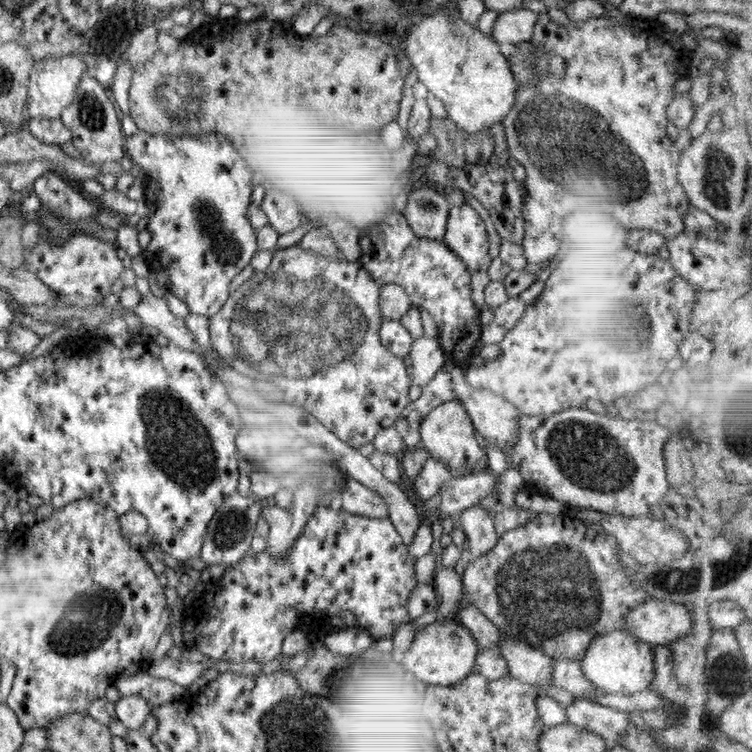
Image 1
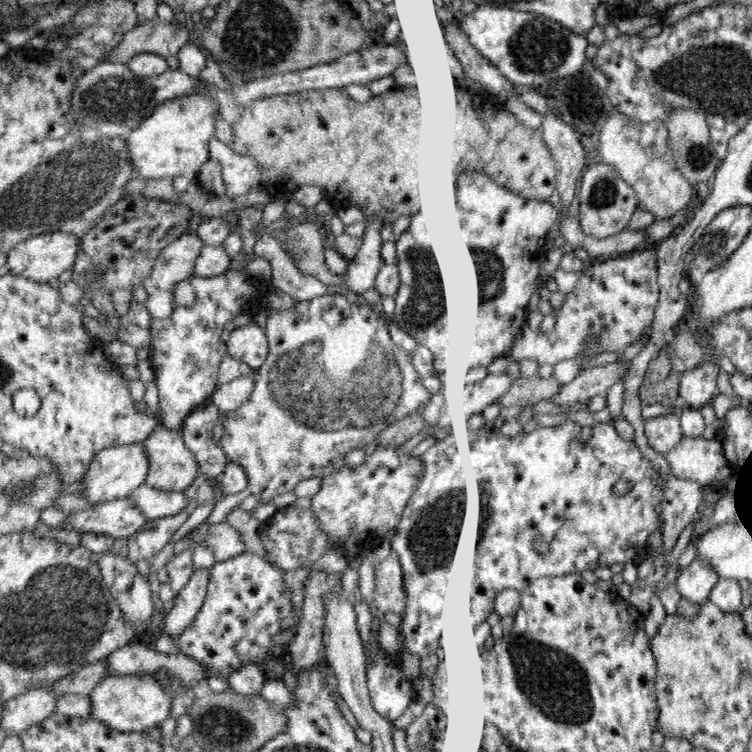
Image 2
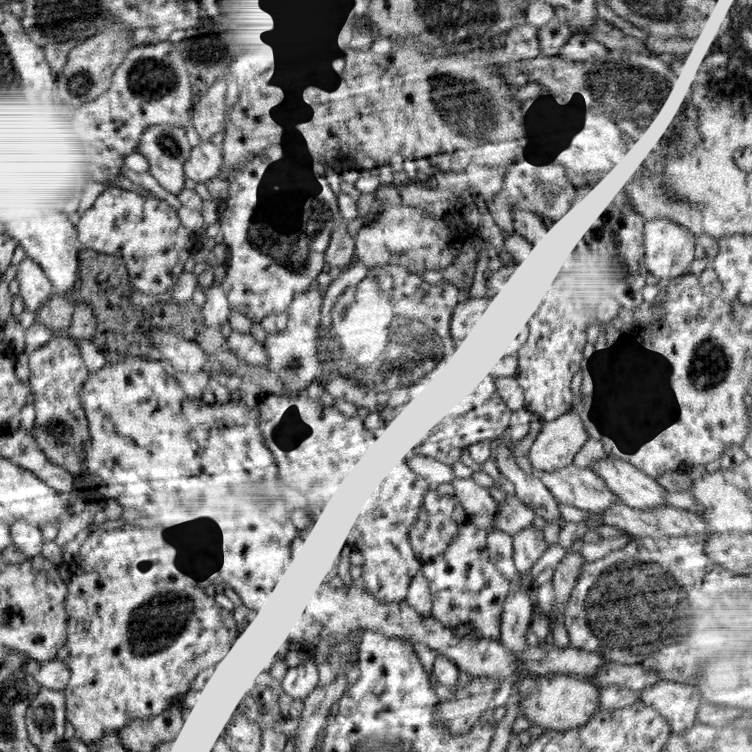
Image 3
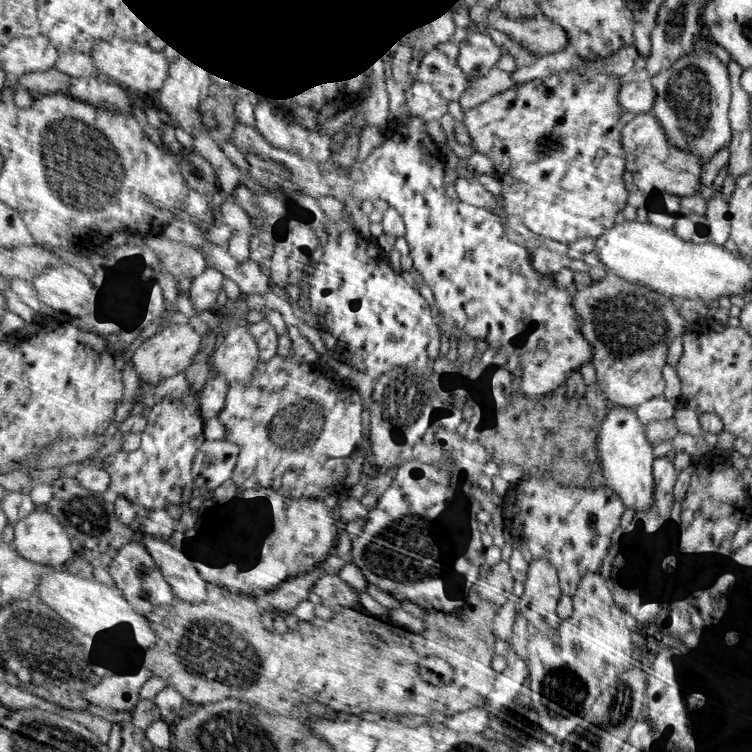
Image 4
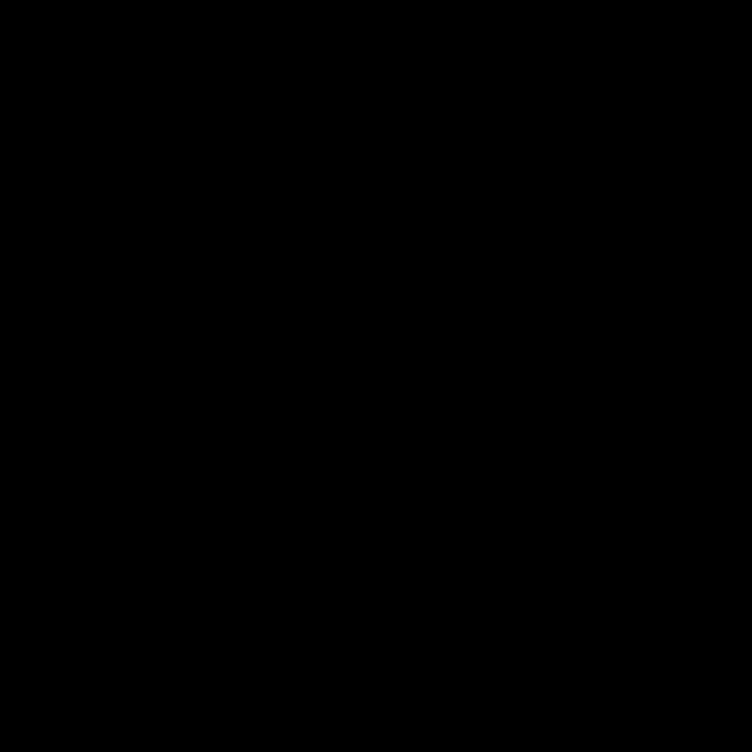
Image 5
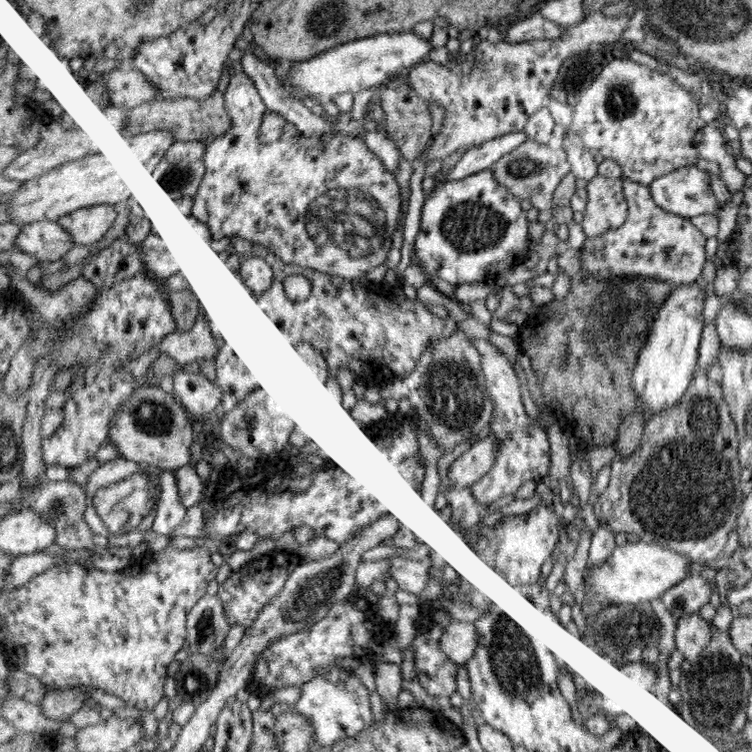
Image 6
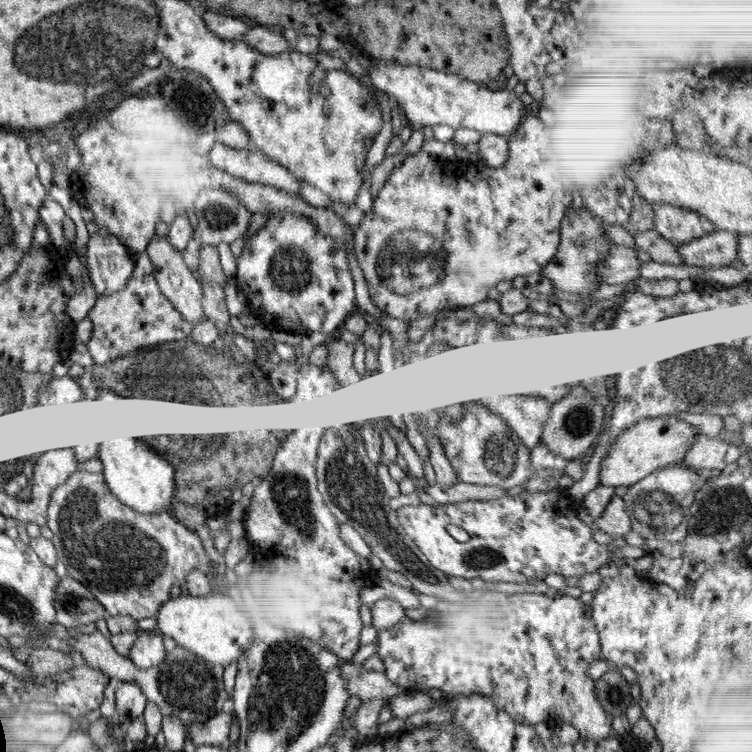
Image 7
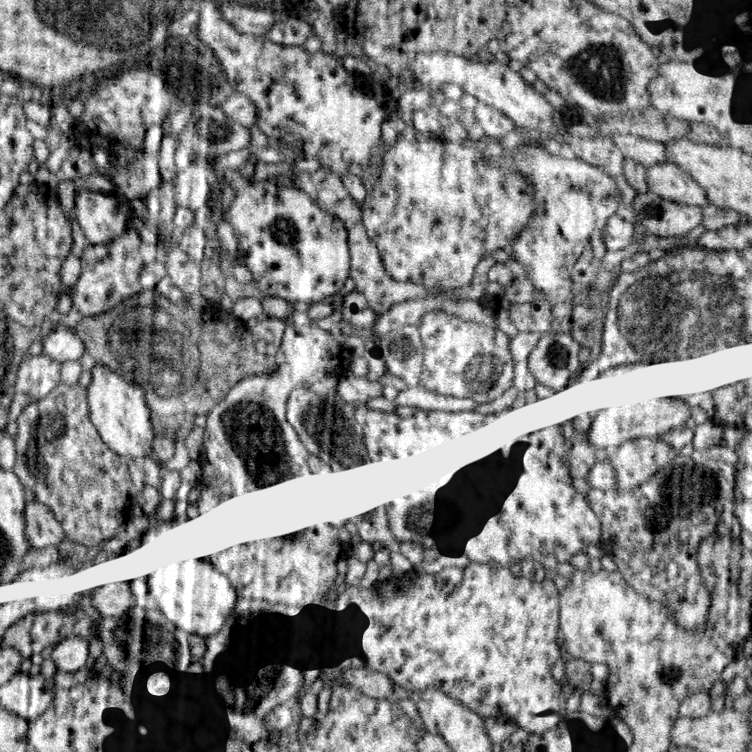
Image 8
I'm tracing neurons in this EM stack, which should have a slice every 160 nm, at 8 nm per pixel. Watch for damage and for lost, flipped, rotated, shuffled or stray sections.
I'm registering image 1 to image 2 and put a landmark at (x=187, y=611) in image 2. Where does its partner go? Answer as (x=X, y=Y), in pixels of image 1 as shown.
(x=419, y=567)

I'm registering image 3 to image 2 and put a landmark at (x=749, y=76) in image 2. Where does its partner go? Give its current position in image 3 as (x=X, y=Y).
(x=33, y=11)

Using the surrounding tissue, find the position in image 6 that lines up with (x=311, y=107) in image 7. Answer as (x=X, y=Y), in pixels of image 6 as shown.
(x=463, y=89)

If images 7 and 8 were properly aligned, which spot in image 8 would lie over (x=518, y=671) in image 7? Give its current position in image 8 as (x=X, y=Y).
(x=459, y=659)

